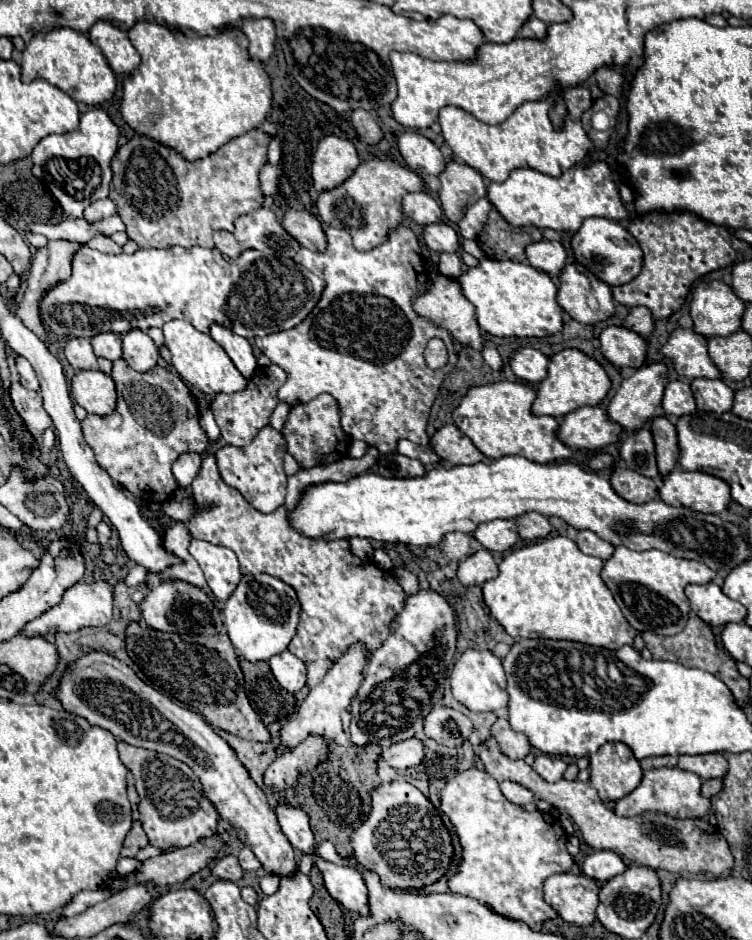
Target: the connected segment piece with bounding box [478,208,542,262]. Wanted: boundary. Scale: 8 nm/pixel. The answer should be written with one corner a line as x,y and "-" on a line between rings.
490,210
488,220
478,234
478,246
482,252
492,260
516,260
524,262
526,254
524,248
532,242
540,242
542,232
534,226
528,228
514,228
502,216
498,210

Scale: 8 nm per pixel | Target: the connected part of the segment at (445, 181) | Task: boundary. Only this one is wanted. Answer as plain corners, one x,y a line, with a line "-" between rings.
452,160
446,164
444,172
440,174
440,204
444,214
458,222
464,214
464,208
470,202
476,202
478,198
486,196
486,184
478,170
472,166

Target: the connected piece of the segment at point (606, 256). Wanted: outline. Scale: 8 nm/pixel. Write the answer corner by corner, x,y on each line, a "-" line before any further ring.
586,218
584,224
580,226
580,230
572,236
570,244
572,244
574,258
608,286
622,286
622,284
634,280
642,268
642,250
638,246
636,238
614,220

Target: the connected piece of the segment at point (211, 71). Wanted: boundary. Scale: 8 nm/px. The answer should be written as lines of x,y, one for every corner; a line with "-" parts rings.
272,18
246,20
242,30
226,28
216,36
196,38
156,22
136,22
128,38
142,56
142,64
124,80
122,116
138,134
168,144
186,160
216,152
228,140
258,128
270,112
270,78
262,62
274,54

